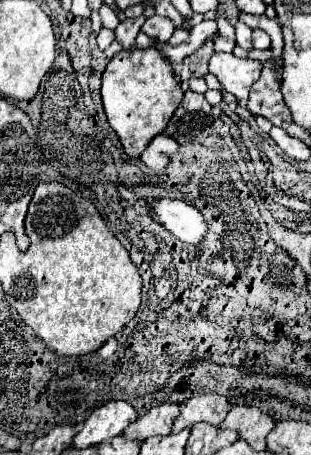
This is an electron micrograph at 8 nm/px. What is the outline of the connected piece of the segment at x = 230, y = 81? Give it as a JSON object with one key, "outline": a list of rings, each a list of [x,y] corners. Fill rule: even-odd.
{"outline":[[[213,53],[209,59],[209,73],[219,79],[223,89],[247,101],[251,85],[259,79],[261,63],[253,59],[237,59],[233,53]]]}

